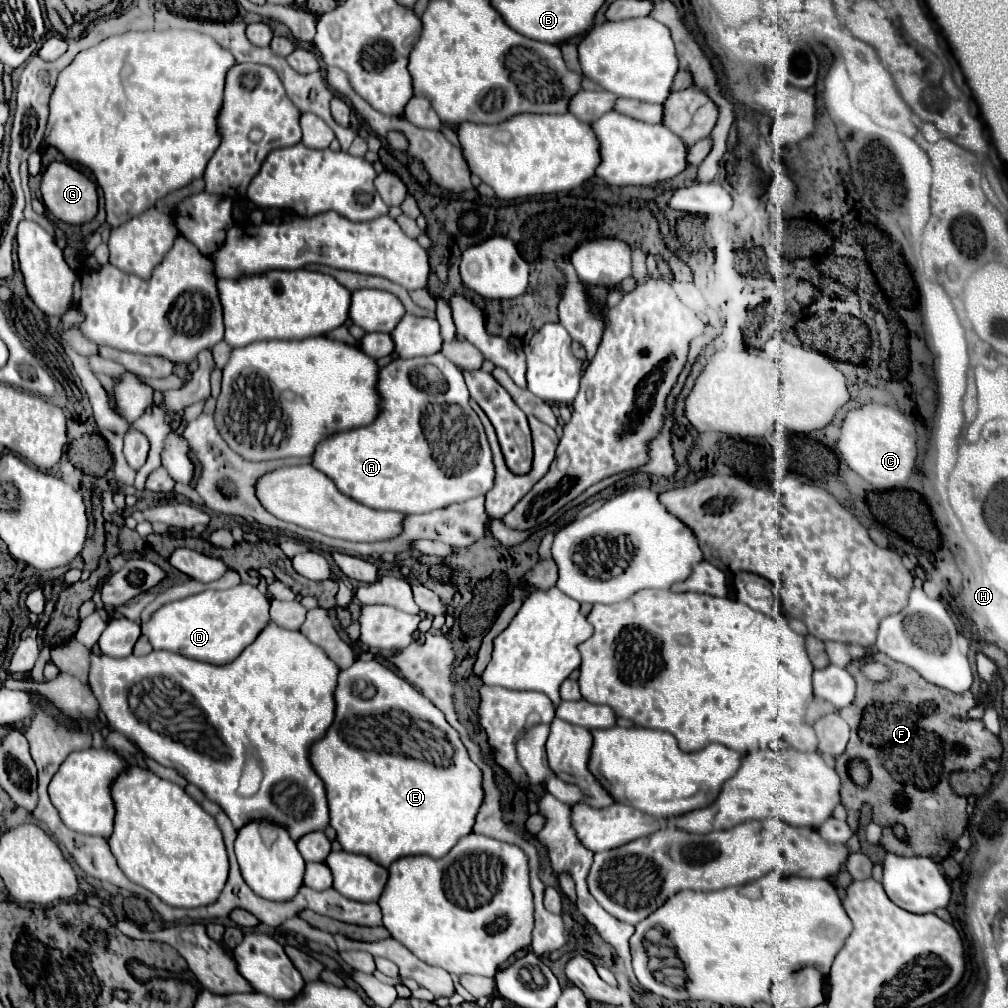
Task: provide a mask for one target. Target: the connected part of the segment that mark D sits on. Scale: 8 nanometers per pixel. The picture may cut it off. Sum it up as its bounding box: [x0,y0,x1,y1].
[142,584,270,664]

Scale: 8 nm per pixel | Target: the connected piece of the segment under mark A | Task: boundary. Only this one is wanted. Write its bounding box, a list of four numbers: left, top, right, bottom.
[312,352,494,514]

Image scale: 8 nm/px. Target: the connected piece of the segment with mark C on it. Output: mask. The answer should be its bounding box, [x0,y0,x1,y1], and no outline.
[836,402,916,490]

